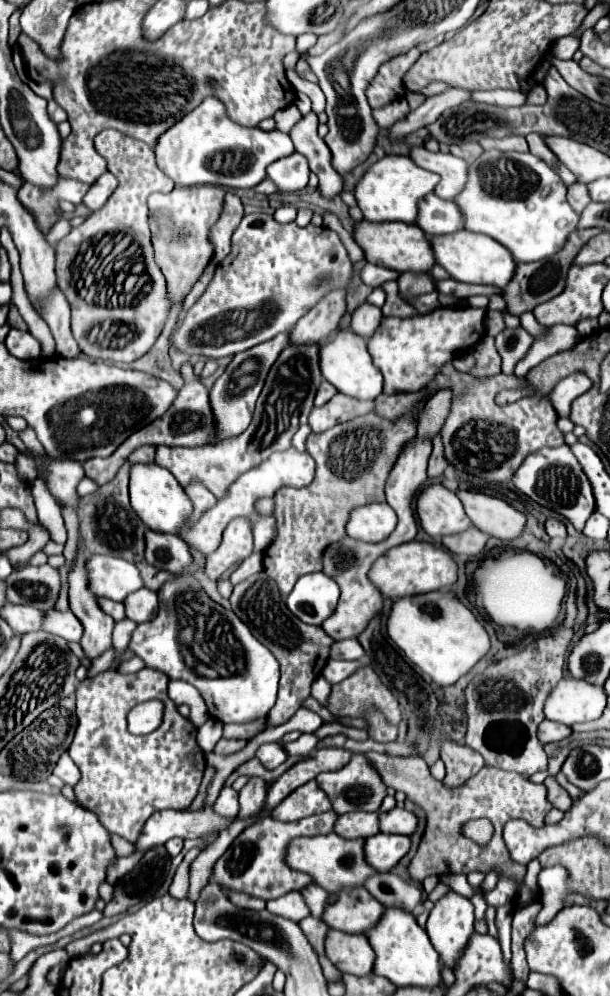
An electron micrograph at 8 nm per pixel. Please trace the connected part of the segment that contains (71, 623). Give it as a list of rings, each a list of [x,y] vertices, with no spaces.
[[[46,611],[46,619],[44,619],[44,627],[46,633],[64,637],[66,641],[80,641],[82,639],[82,623],[76,619],[74,613],[60,613],[60,611]]]

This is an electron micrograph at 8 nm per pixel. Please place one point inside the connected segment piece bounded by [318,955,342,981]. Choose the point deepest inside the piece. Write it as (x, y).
(330, 971)

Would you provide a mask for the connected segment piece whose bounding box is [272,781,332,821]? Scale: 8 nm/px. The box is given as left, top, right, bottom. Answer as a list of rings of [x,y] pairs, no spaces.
[[[308,781],[306,785],[292,791],[274,811],[272,817],[278,821],[298,821],[308,815],[330,811],[332,805],[324,791],[318,787],[316,781]]]

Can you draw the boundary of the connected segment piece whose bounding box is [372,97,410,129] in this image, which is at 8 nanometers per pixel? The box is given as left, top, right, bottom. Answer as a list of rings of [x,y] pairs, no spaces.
[[[400,97],[400,99],[392,101],[390,105],[384,105],[382,109],[372,111],[372,117],[374,117],[374,121],[378,123],[378,127],[388,129],[388,127],[390,127],[390,123],[394,123],[394,121],[398,121],[398,119],[406,117],[406,115],[408,115],[408,111],[410,111],[410,109],[408,109],[406,99],[404,99],[404,97]]]

